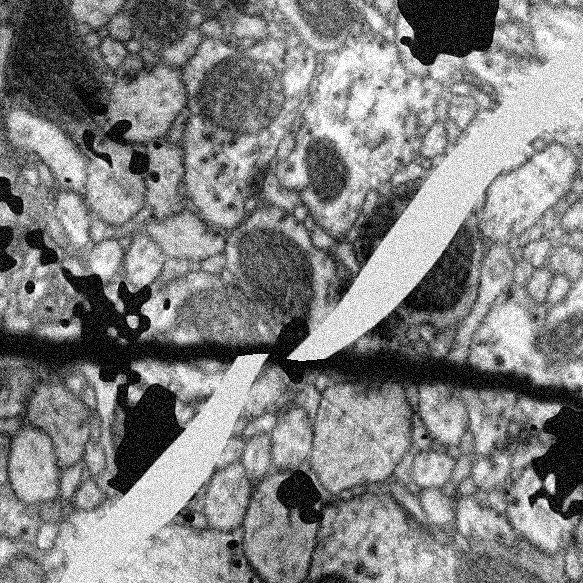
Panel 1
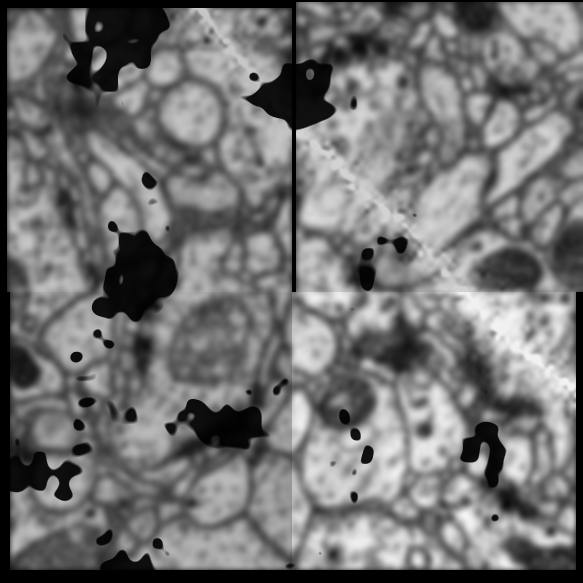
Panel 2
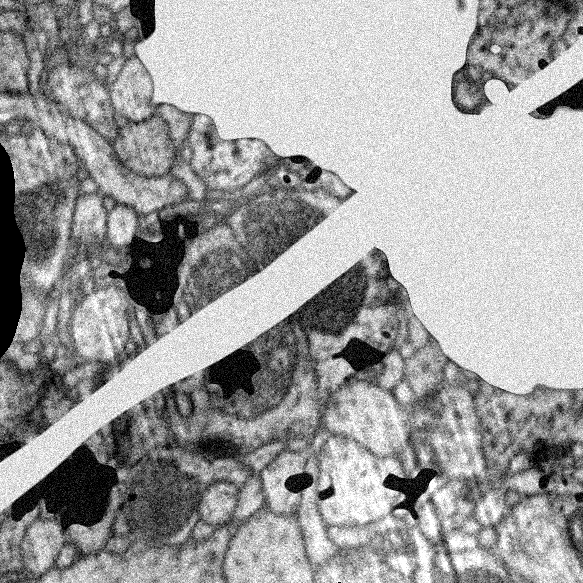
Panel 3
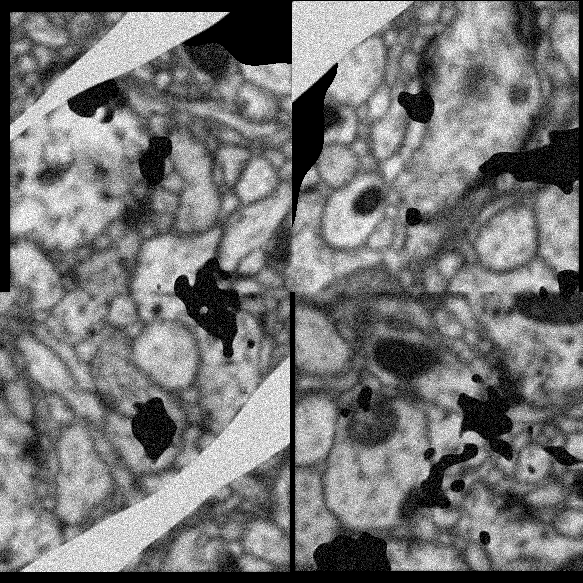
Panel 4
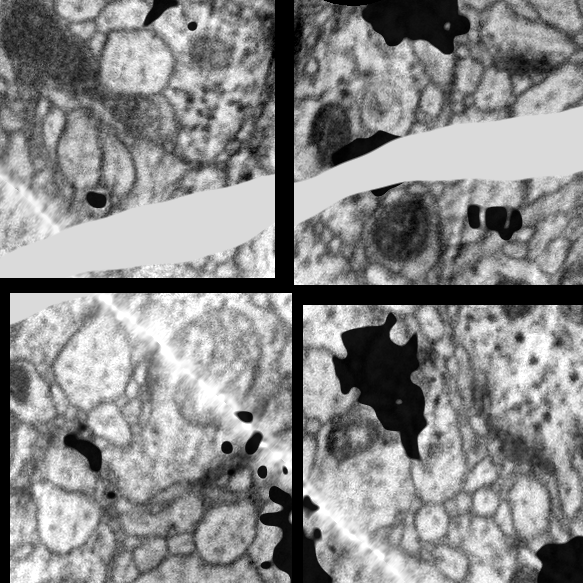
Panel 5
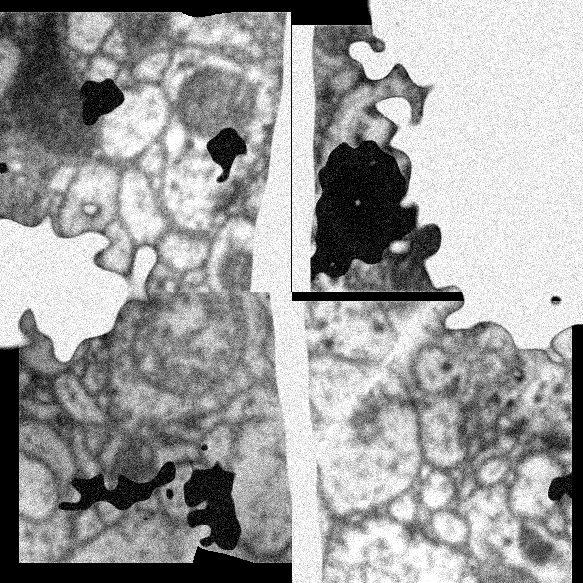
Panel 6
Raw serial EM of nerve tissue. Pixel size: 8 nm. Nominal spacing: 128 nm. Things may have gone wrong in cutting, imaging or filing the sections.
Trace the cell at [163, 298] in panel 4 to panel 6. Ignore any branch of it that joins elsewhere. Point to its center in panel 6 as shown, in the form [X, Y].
[222, 113]

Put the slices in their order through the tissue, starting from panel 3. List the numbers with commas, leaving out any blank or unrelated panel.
3, 1, 6, 5, 2, 4

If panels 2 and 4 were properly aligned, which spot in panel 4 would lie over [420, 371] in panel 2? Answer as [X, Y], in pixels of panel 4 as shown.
[446, 396]

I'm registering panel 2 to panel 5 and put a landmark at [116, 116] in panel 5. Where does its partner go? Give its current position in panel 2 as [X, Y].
[163, 174]

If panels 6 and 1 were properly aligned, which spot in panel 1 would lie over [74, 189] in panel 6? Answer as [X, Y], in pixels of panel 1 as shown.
[88, 173]

